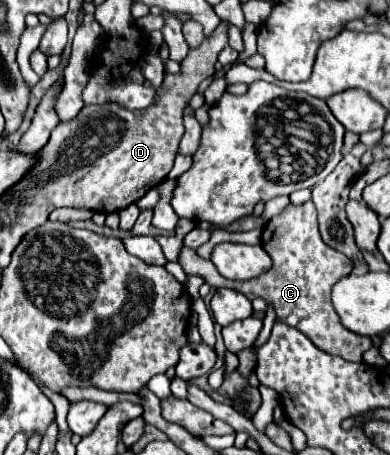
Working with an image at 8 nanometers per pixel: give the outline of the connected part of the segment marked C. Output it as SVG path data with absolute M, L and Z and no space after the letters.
M309 200L301 206L287 206L281 214L273 216L263 226L261 246L271 254L273 266L265 274L245 280L245 282L221 278L213 262L199 258L197 252L189 248L183 248L179 256L179 264L183 266L187 274L203 278L203 282L209 284L211 288L225 286L225 288L233 288L245 294L249 300L263 298L267 304L273 306L277 320L305 332L305 336L323 352L341 356L349 362L361 362L363 352L367 352L373 346L373 340L349 332L339 322L339 316L331 306L331 288L341 276L345 278L353 270L353 262L345 254L329 248L321 240L319 228L317 228L317 210L313 202Z

